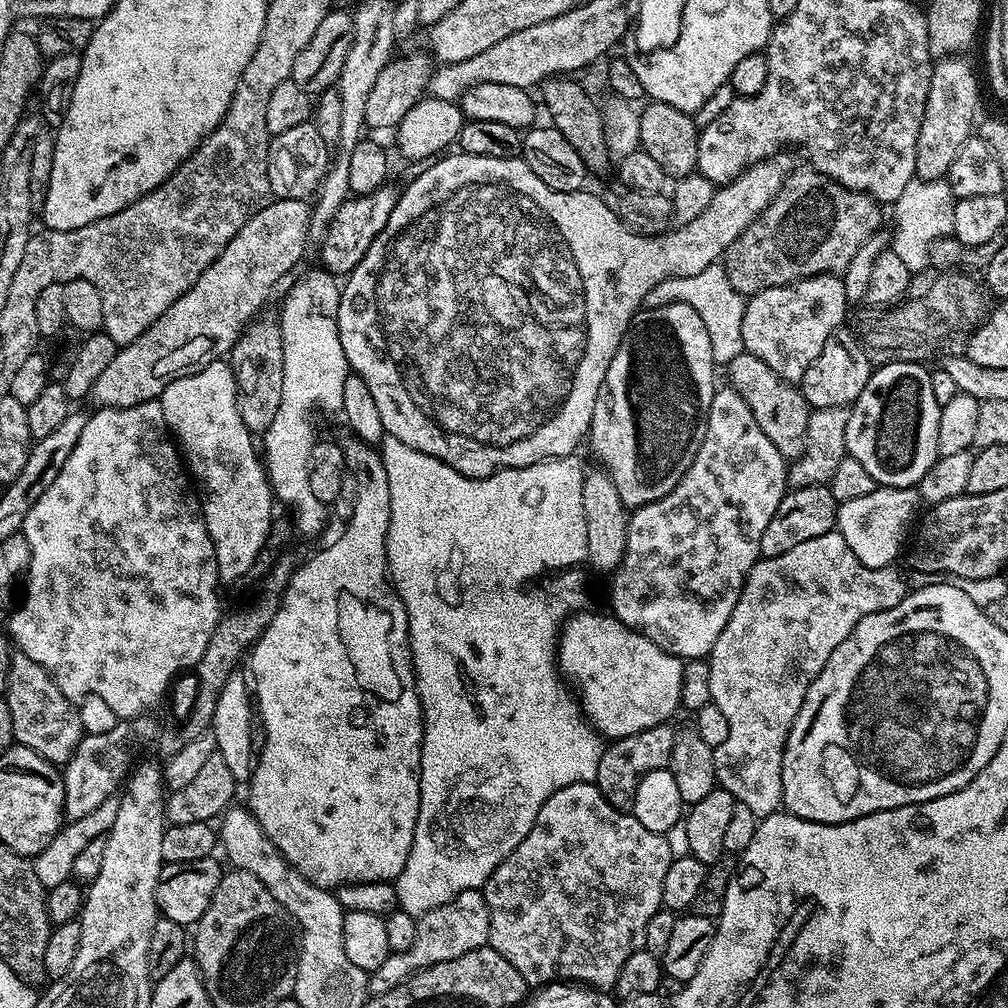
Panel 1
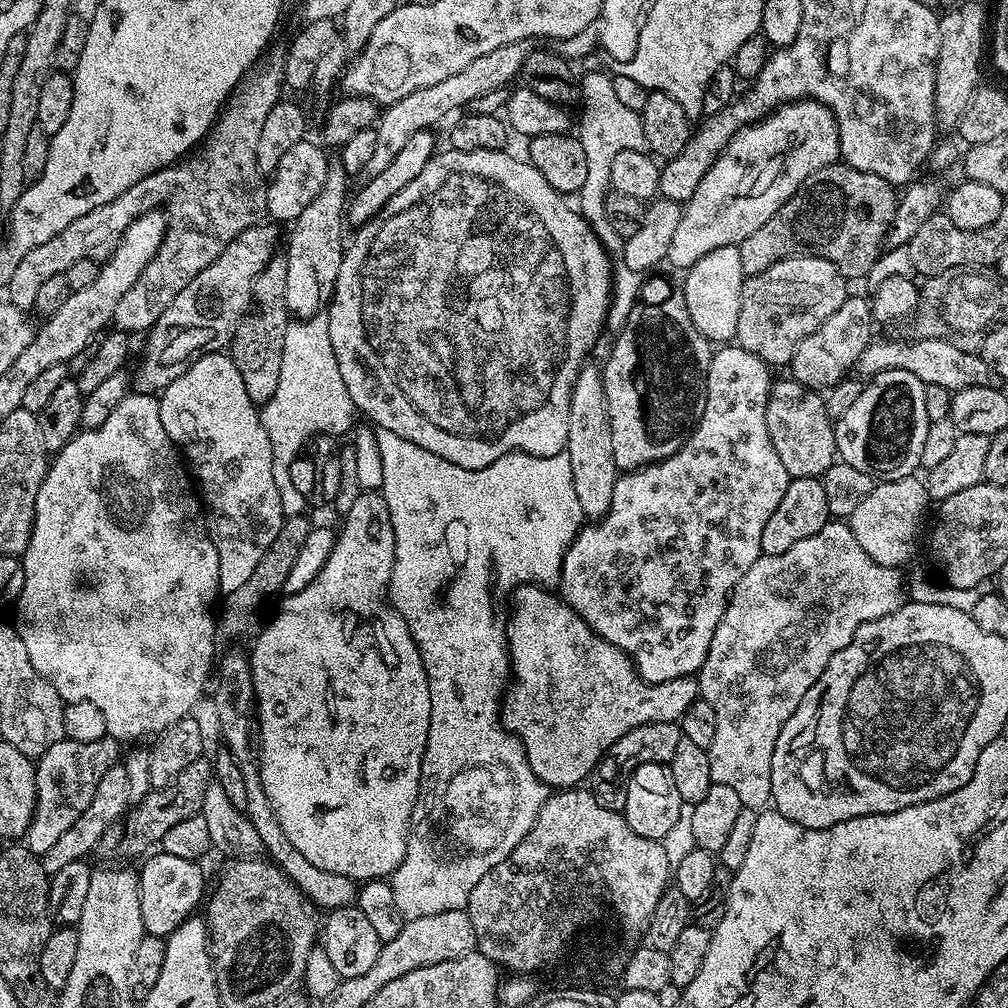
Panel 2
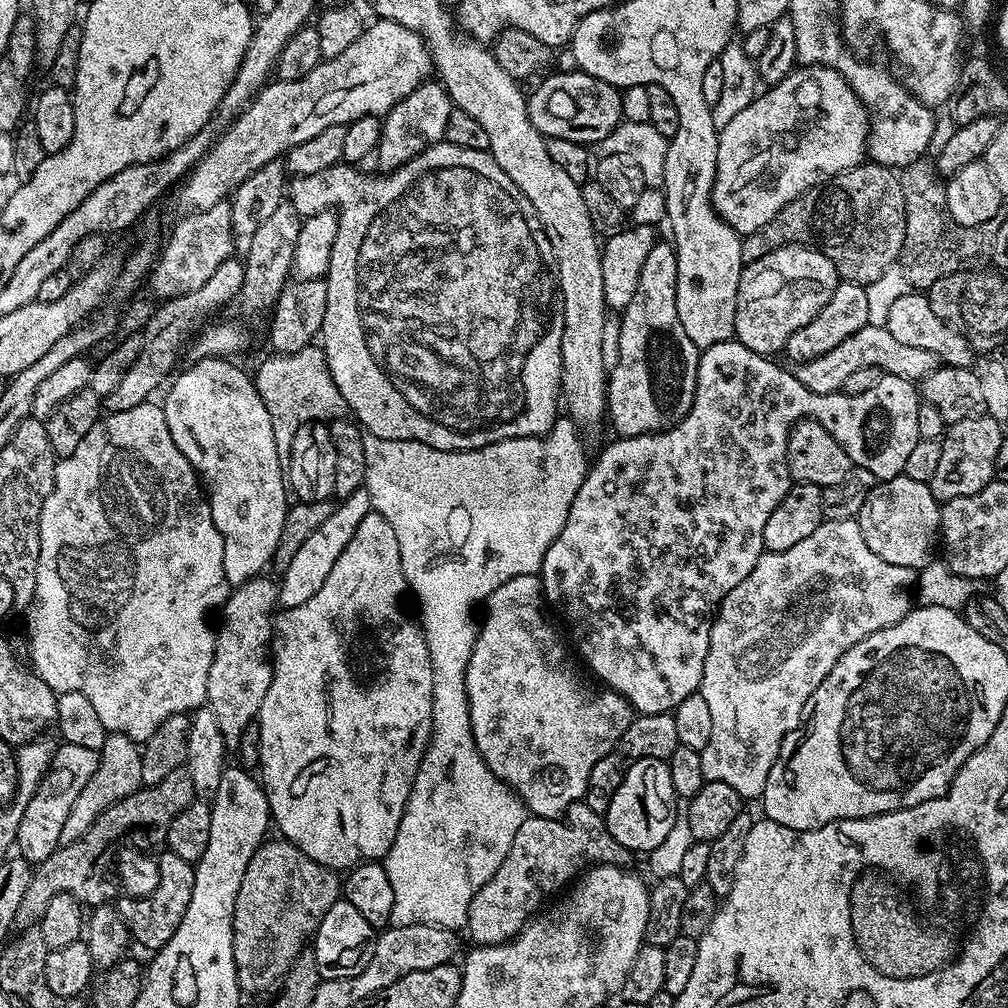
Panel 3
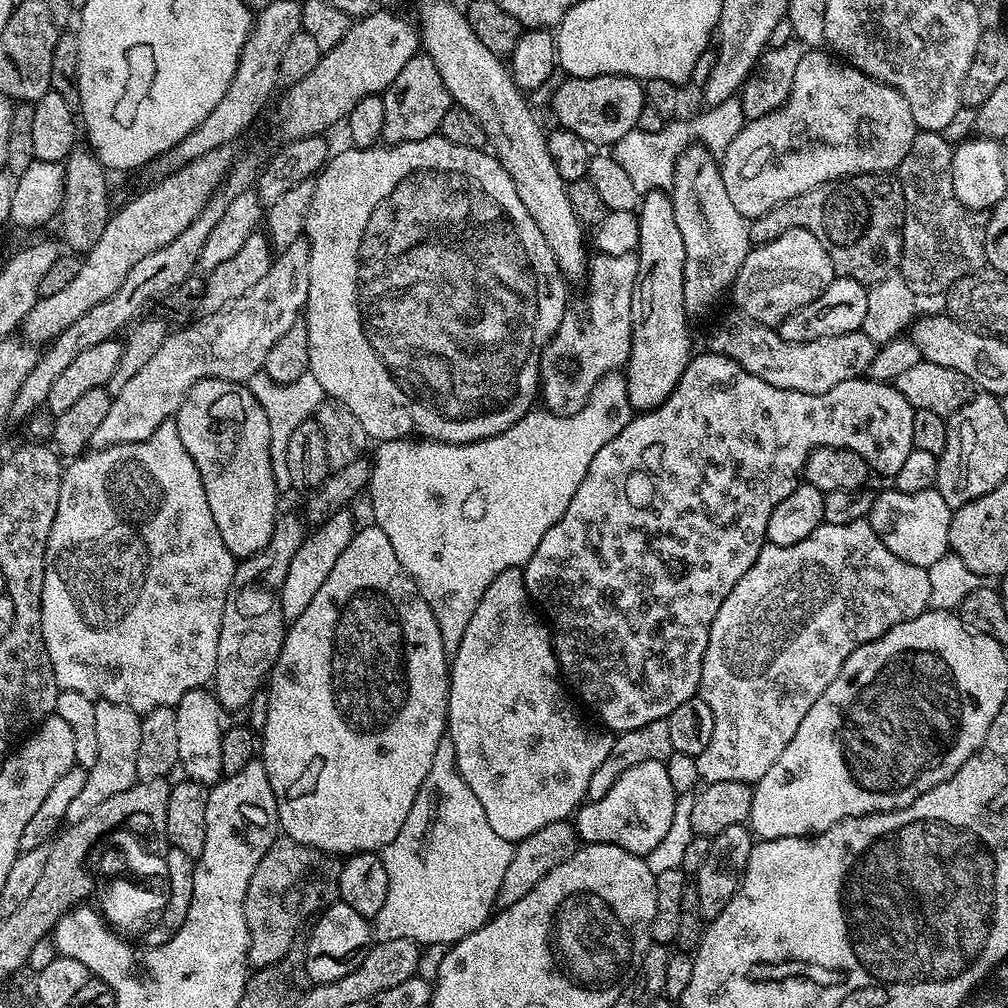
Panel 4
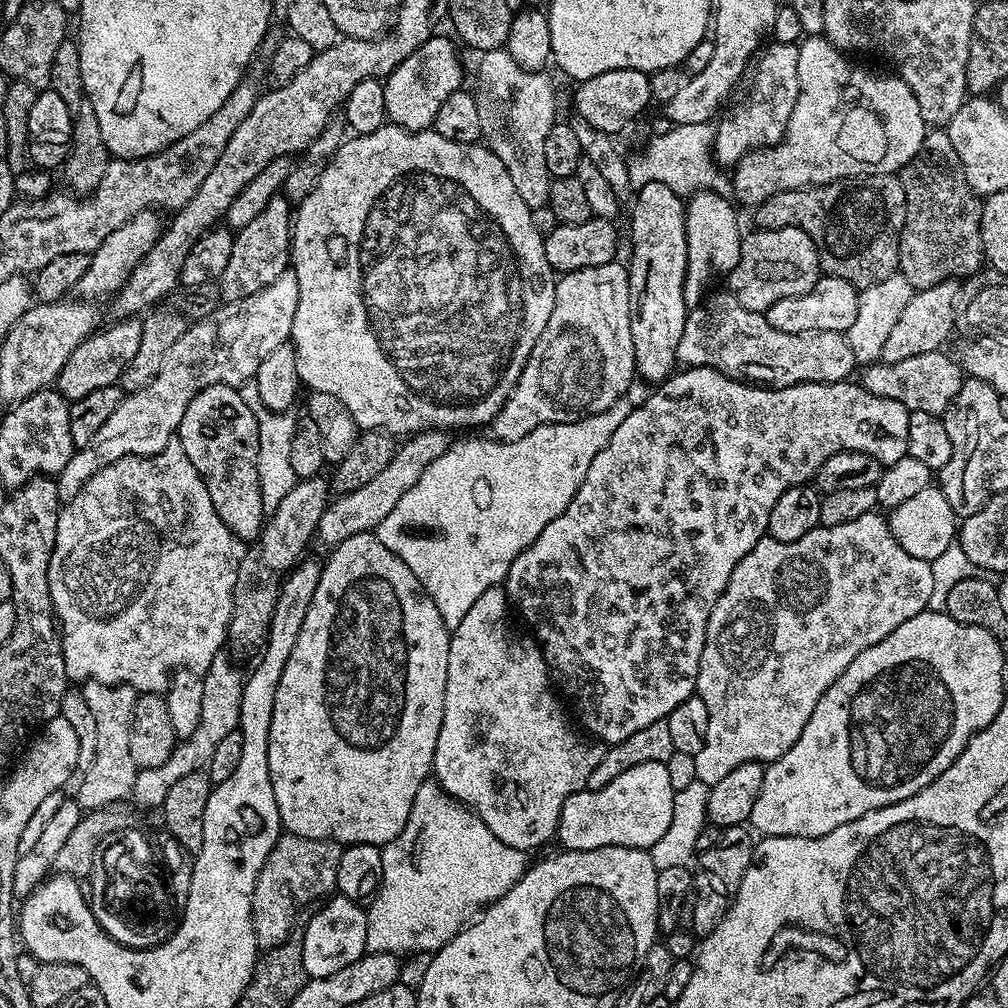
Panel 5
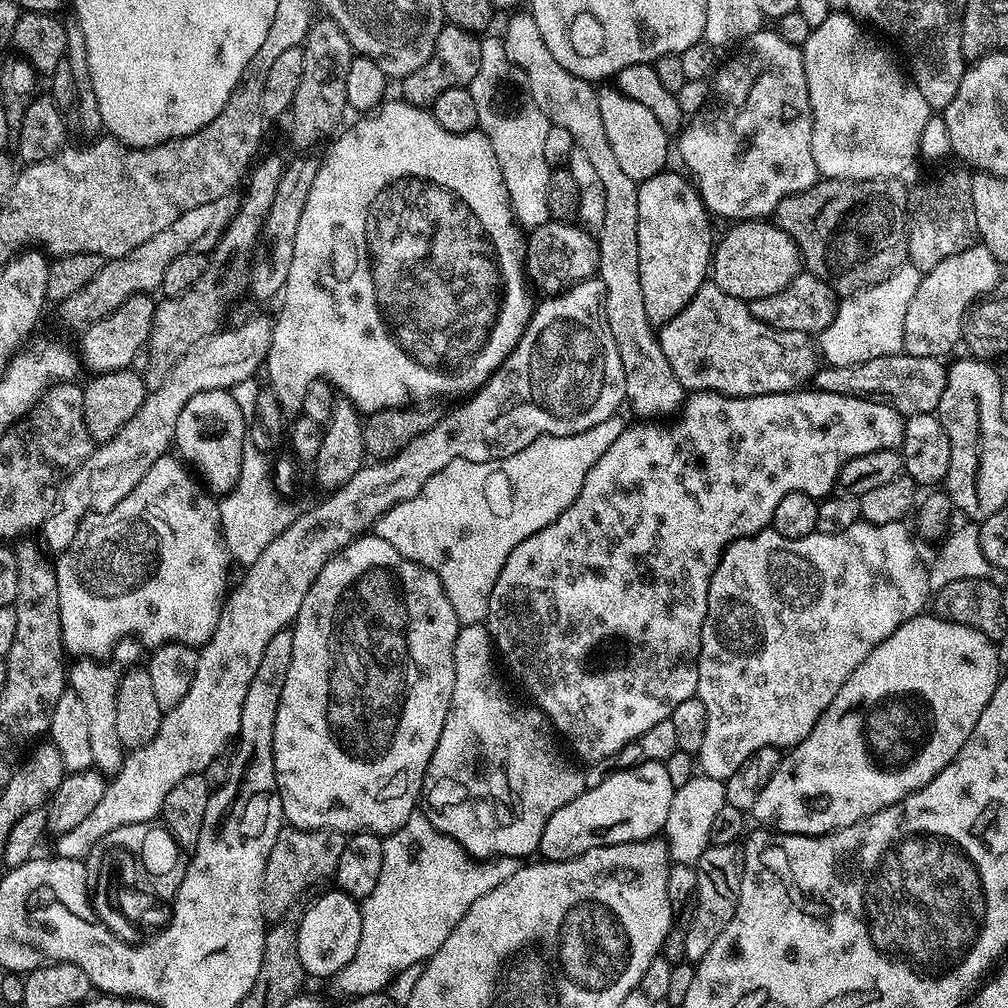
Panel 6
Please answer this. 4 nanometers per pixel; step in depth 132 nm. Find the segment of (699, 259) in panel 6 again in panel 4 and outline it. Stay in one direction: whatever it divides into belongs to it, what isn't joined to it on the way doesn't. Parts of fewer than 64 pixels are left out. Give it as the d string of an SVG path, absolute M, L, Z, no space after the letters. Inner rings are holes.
M667 191L647 192L638 205L638 278L634 282L632 295L632 341L626 365L628 378L628 401L637 413L649 412L658 407L678 386L689 360L694 355L692 340L688 337L690 317L684 308L684 267L686 246L682 246L682 234L678 222L674 222L674 206Z

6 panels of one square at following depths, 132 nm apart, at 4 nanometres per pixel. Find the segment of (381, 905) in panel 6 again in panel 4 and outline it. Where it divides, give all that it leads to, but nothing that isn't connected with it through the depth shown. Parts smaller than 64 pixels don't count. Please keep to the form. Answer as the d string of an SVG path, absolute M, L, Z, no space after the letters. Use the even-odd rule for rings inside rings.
M446 738L441 740L438 750L434 750L430 774L426 774L426 782L422 782L414 798L414 806L410 806L410 814L406 822L402 822L402 830L398 830L398 838L382 849L388 889L386 902L382 902L382 910L378 910L374 917L375 939L412 940L421 946L451 946L474 934L474 930L483 926L497 907L498 890L510 867L513 847L513 841L494 834L486 818L486 810L482 810L482 802L474 798L474 790L466 786L462 774L456 769L452 743Z

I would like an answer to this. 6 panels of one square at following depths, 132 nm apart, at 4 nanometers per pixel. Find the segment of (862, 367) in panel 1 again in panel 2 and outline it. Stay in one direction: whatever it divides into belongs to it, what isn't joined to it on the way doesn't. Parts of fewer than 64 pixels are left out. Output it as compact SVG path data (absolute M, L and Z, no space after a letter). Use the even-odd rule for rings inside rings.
M849 294L842 302L842 306L838 306L838 310L834 310L834 314L830 314L830 318L826 318L826 322L818 326L818 330L814 330L814 334L798 342L790 365L791 379L817 390L834 387L838 381L849 375L864 347L872 343L874 339L872 327L874 321L869 297Z

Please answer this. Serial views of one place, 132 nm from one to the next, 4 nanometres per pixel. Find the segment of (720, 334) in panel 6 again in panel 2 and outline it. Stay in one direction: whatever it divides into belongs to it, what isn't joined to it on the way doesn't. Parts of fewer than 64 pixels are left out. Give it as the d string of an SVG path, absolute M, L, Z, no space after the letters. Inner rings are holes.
M939 335L928 336L925 340L880 340L873 339L862 350L862 354L856 359L854 368L861 377L871 378L882 374L886 370L910 370L914 378L918 378L926 384L946 386L948 392L957 392L970 386L982 386L992 384L994 373L991 366L984 361L983 355L967 352L959 348L959 343Z

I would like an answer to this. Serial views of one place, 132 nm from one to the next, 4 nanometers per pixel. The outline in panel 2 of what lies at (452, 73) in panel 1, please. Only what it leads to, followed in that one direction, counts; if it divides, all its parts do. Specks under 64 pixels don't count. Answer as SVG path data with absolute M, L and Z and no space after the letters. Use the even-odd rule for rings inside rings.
M524 42L498 46L498 50L490 50L490 54L482 54L482 58L474 58L474 62L469 62L463 70L458 70L458 74L450 74L450 78L445 78L442 82L434 82L434 86L422 86L414 90L414 94L406 94L406 98L387 105L379 113L374 125L376 134L374 155L360 171L359 179L366 181L376 177L377 174L382 174L382 170L386 170L386 166L390 166L394 158L398 158L402 146L406 146L406 141L414 133L431 129L433 127L431 124L438 123L447 112L459 113L474 98L499 88L508 88L511 80L520 76L520 67L529 55L529 45Z

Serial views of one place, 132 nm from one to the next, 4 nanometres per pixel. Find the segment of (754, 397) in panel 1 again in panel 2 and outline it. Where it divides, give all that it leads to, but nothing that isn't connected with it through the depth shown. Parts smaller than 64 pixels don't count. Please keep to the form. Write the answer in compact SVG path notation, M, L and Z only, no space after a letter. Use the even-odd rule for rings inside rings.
M777 379L772 385L766 406L766 430L770 430L770 442L774 442L774 450L778 450L778 458L782 466L786 466L789 478L820 478L830 465L837 463L836 430L834 418L826 410L825 397L817 389L808 388L797 380Z

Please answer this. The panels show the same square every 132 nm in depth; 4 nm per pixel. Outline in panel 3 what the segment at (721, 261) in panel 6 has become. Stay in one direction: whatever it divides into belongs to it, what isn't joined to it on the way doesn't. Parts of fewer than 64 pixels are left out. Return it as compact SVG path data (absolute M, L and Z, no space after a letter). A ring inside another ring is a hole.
M788 244L758 258L740 273L734 314L735 339L769 358L783 353L790 334L802 330L802 326L830 302L837 283L836 264L811 246Z

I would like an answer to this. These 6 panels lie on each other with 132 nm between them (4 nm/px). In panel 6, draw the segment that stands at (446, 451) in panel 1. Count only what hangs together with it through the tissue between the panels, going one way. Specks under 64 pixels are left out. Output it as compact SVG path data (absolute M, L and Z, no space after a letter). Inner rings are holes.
M832 11L822 22L822 26L813 28L810 38L806 38L802 49L804 54L804 69L806 70L806 86L810 94L810 106L812 107L812 133L810 134L810 146L814 154L814 166L821 177L829 180L882 180L885 178L896 178L912 164L912 159L917 159L920 143L922 142L922 129L926 126L930 109L926 98L922 98L920 91L916 89L911 79L899 68L898 65L892 64L892 56L876 40L871 40L863 32L861 21L855 20L854 17L846 12ZM396 98L393 104L381 104L375 112L357 120L360 121L348 129L345 127L327 145L328 153L322 156L314 186L310 186L310 198L306 198L302 218L298 221L298 234L294 234L294 258L290 258L290 274L282 289L280 313L274 316L272 325L272 347L279 354L268 355L266 361L267 368L280 370L282 374L283 385L275 387L276 394L304 394L315 380L327 380L361 414L402 408L416 402L412 400L432 400L435 396L467 397L478 391L516 348L534 307L534 300L524 289L526 236L512 212L494 146L480 130L468 132L465 136L442 130L442 126L434 122L431 111L405 104L400 98Z

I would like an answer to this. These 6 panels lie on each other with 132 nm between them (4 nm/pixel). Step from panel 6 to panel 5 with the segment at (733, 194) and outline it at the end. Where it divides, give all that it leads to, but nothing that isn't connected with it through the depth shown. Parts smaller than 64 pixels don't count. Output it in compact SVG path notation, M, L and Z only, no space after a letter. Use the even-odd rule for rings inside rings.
M765 43L756 55L750 58L742 78L736 83L731 94L730 103L723 109L715 125L716 164L734 166L753 148L780 143L785 130L788 129L790 114L794 114L799 89L797 45Z

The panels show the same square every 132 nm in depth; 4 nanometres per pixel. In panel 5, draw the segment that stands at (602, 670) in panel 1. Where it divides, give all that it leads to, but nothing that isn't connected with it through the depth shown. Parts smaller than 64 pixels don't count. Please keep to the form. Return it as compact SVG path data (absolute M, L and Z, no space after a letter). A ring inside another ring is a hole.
M500 586L491 588L486 590L486 594L482 598L474 601L474 606L470 606L466 618L462 618L462 622L458 622L458 626L451 629L448 641L448 661L446 662L446 702L442 714L442 730L438 730L438 746L434 750L434 758L432 759L432 772L436 783L449 796L471 808L478 818L482 818L482 822L486 822L488 829L498 839L506 842L506 846L517 848L520 852L531 853L532 848L542 847L551 836L553 839L557 835L562 806L566 806L566 802L575 792L582 792L587 789L590 773L597 768L598 762L602 762L606 748L601 741L589 738L587 735L584 735L585 737L579 736L576 733L577 725L575 723L572 725L568 721L568 716L564 713L563 706L560 705L561 697L557 695L550 683L550 669L544 660L541 645L531 635L528 635L529 637L523 636L508 621L508 608L510 612L507 591Z

